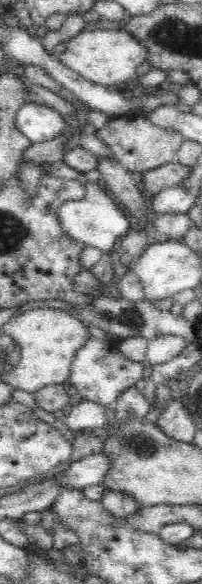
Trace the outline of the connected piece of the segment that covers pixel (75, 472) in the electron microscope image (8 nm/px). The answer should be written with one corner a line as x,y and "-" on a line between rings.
103,451
100,453
93,453
74,463
69,463
63,467
63,476
59,479
66,488
82,489
82,487
88,487
88,485
102,485
103,479
107,476
109,469
111,468
111,459

